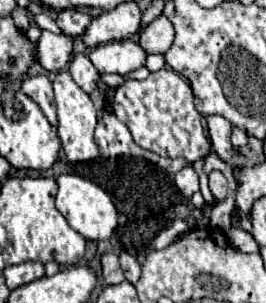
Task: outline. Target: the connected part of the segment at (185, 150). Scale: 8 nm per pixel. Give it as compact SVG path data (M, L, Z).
M172 68L150 72L146 80L126 80L116 88L114 114L122 120L138 146L166 158L186 158L190 162L208 156L208 140L202 130L202 116L194 106L190 84Z

